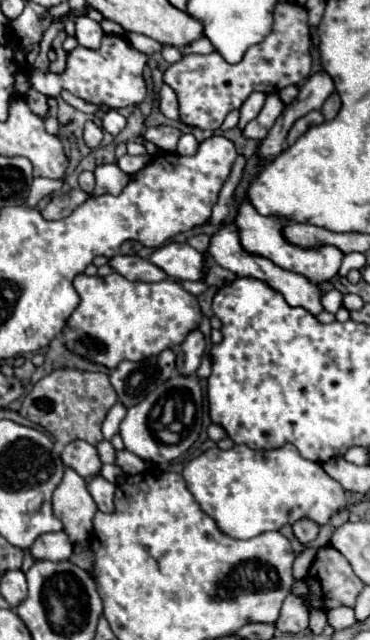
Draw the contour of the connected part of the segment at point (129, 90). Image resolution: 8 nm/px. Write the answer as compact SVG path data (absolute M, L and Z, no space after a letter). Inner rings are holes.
M105 35L103 43L97 51L77 47L67 55L67 69L61 75L53 75L49 71L31 69L29 79L31 87L49 95L59 97L61 89L69 89L73 95L93 103L93 105L107 105L111 109L133 107L141 103L147 95L145 81L143 81L143 67L147 63L147 55L133 49L123 37Z

